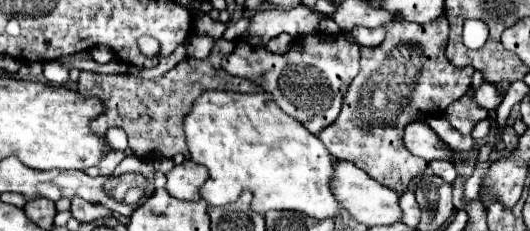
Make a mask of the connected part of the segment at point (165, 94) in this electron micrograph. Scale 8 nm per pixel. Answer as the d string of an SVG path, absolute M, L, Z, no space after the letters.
M218 39L208 59L184 59L174 69L164 73L158 79L144 79L140 75L102 75L92 71L80 71L78 91L82 95L100 97L106 103L106 113L92 121L92 131L98 135L106 135L110 127L120 127L128 135L130 149L138 157L164 155L174 157L176 153L186 153L186 137L184 137L184 119L190 113L194 99L202 91L228 91L232 89L234 77L228 75L220 61L228 57L234 49L232 41Z

